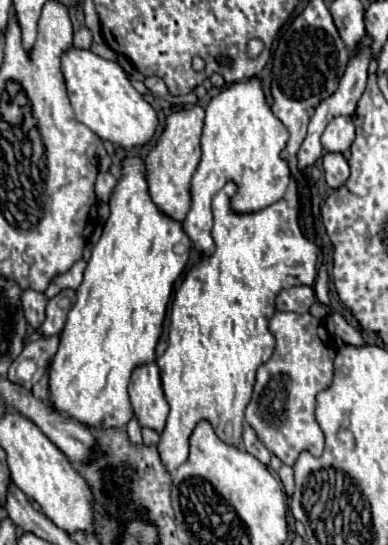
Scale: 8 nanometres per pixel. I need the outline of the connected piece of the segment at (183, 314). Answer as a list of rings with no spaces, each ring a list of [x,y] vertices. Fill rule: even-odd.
[[[228,183],[212,199],[214,227],[212,237],[216,249],[210,257],[204,257],[192,271],[184,277],[180,289],[174,295],[172,315],[170,315],[170,339],[168,349],[156,359],[162,375],[162,389],[170,405],[170,415],[164,433],[160,435],[158,453],[166,473],[176,471],[188,461],[190,435],[200,421],[208,421],[214,433],[228,445],[242,447],[244,429],[244,409],[250,403],[252,387],[256,381],[256,369],[264,365],[274,351],[274,337],[268,329],[268,321],[274,315],[274,301],[282,289],[294,285],[312,286],[318,275],[318,255],[316,243],[308,241],[296,219],[296,211],[282,199],[262,211],[250,215],[236,215],[230,209],[230,195],[236,193],[236,185]]]

